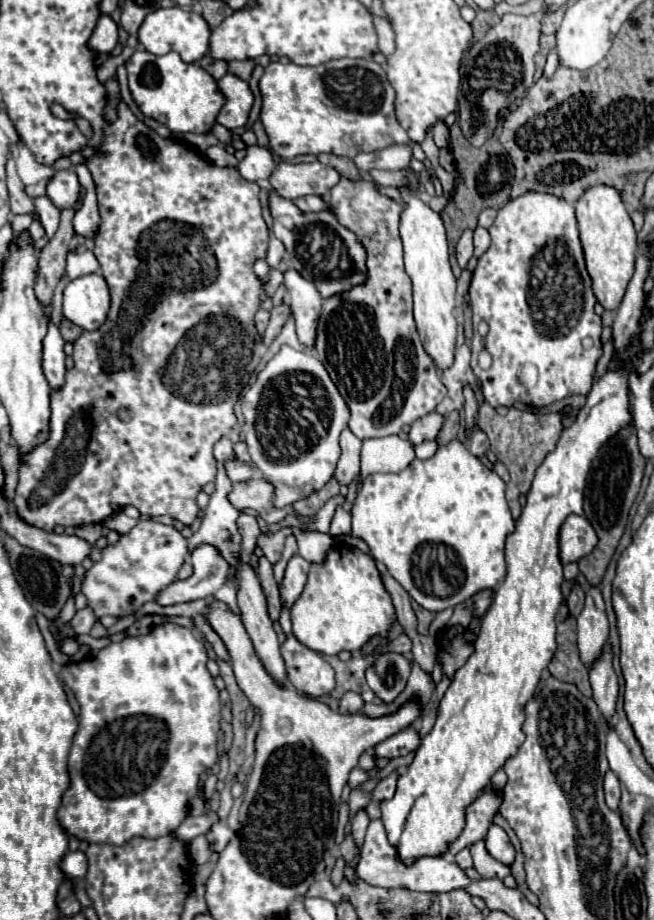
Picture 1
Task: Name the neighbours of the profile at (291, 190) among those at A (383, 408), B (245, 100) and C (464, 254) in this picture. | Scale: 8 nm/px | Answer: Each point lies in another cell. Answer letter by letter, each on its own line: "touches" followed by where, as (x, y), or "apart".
A: touches (333, 186)
B: apart
C: apart

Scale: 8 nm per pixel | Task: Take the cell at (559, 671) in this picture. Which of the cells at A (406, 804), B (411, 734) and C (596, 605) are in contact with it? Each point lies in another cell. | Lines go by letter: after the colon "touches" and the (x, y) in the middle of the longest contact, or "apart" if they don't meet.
A: touches (556, 647)
B: apart
C: touches (577, 645)

